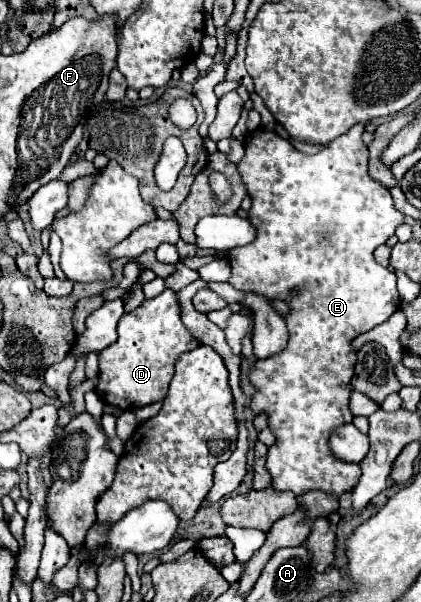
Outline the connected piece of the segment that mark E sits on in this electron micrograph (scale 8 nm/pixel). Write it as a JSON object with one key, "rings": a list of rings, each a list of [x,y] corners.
{"rings":[[[358,123],[348,133],[330,141],[320,153],[304,155],[278,133],[258,129],[248,135],[244,143],[246,155],[238,163],[238,171],[252,197],[248,219],[258,235],[252,243],[228,251],[232,267],[228,283],[240,291],[256,291],[270,299],[284,299],[292,307],[286,317],[290,331],[288,347],[274,357],[258,361],[250,371],[250,381],[256,387],[250,407],[256,415],[260,411],[268,413],[268,425],[276,435],[276,443],[268,449],[266,461],[272,487],[296,495],[314,489],[342,495],[354,489],[360,479],[360,465],[334,457],[328,435],[354,417],[348,409],[348,397],[352,393],[350,379],[356,365],[356,351],[352,351],[350,341],[384,323],[400,307],[396,275],[378,265],[372,251],[394,235],[394,229],[404,223],[404,215],[394,207],[390,191],[368,177],[368,149],[362,143],[362,133],[364,125]]]}

